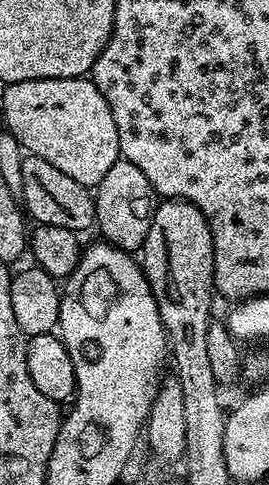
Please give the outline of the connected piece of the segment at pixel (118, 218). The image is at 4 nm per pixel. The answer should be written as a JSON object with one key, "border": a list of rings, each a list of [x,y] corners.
{"border":[[[121,158],[112,170],[108,170],[108,174],[104,174],[94,192],[94,218],[97,231],[102,231],[101,239],[131,254],[137,253],[144,238],[148,238],[148,226],[152,226],[155,207],[156,193],[152,182],[148,182],[132,162]]]}

